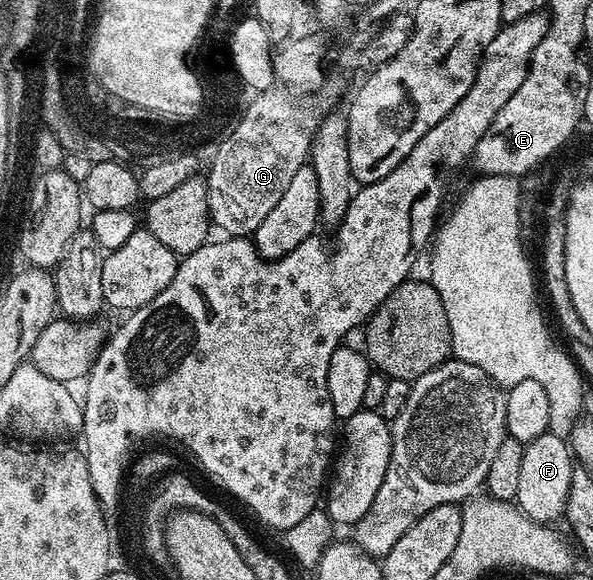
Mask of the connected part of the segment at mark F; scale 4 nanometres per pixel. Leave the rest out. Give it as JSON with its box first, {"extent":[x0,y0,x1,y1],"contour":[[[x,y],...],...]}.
{"extent":[516,432,575,525],"contour":[[[548,432],[539,435],[539,439],[524,442],[516,505],[541,525],[560,522],[567,503],[567,491],[571,491],[574,470],[575,458],[566,438]]]}

